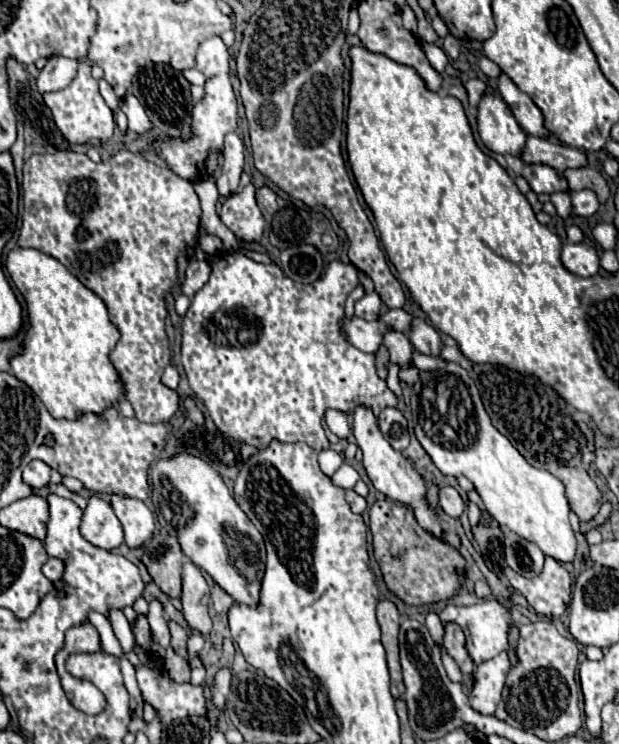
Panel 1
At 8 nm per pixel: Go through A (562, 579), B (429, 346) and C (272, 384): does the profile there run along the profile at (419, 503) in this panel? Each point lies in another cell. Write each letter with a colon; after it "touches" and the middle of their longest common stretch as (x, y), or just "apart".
A: apart
B: apart
C: touches (367, 407)

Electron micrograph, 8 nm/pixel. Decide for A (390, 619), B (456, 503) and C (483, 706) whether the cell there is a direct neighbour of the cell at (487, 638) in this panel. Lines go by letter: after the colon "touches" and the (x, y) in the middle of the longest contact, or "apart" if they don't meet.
A: apart
B: apart
C: touches (491, 658)

